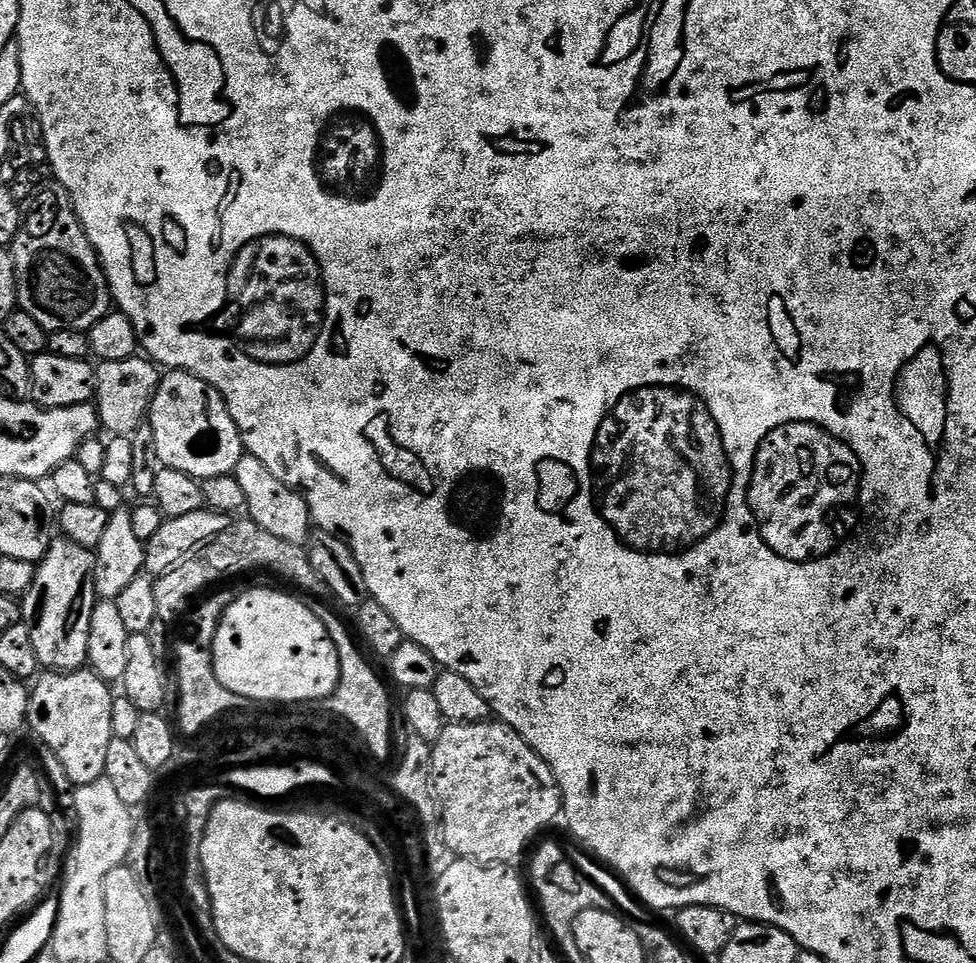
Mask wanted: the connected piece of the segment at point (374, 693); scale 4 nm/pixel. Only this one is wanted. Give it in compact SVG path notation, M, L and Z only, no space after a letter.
M329 625L327 627L329 639L338 650L339 656L339 684L334 694L329 696L332 708L346 714L360 726L360 730L370 740L376 754L386 752L386 743L392 740L392 710L390 696L375 670L369 662L358 652L353 640L342 626Z

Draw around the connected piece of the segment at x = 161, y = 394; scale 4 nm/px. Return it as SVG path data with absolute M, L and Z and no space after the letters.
M172 370L161 379L152 399L152 409L148 412L147 423L152 425L161 465L178 470L197 482L233 475L238 462L246 455L244 440L240 436L234 418L230 418L230 410L222 398L222 394L211 388L202 378L189 372Z

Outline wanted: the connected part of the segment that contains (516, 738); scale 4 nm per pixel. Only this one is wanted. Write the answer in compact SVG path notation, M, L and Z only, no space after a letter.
M496 718L479 720L476 724L449 724L445 723L442 734L436 739L432 747L432 786L436 799L439 801L439 812L442 817L442 844L453 853L453 857L461 860L474 860L478 864L489 866L504 866L515 856L520 856L524 852L524 847L543 830L547 824L552 824L562 812L562 801L560 799L560 787L554 778L547 762L536 753L521 736L511 728L510 725L501 722Z

